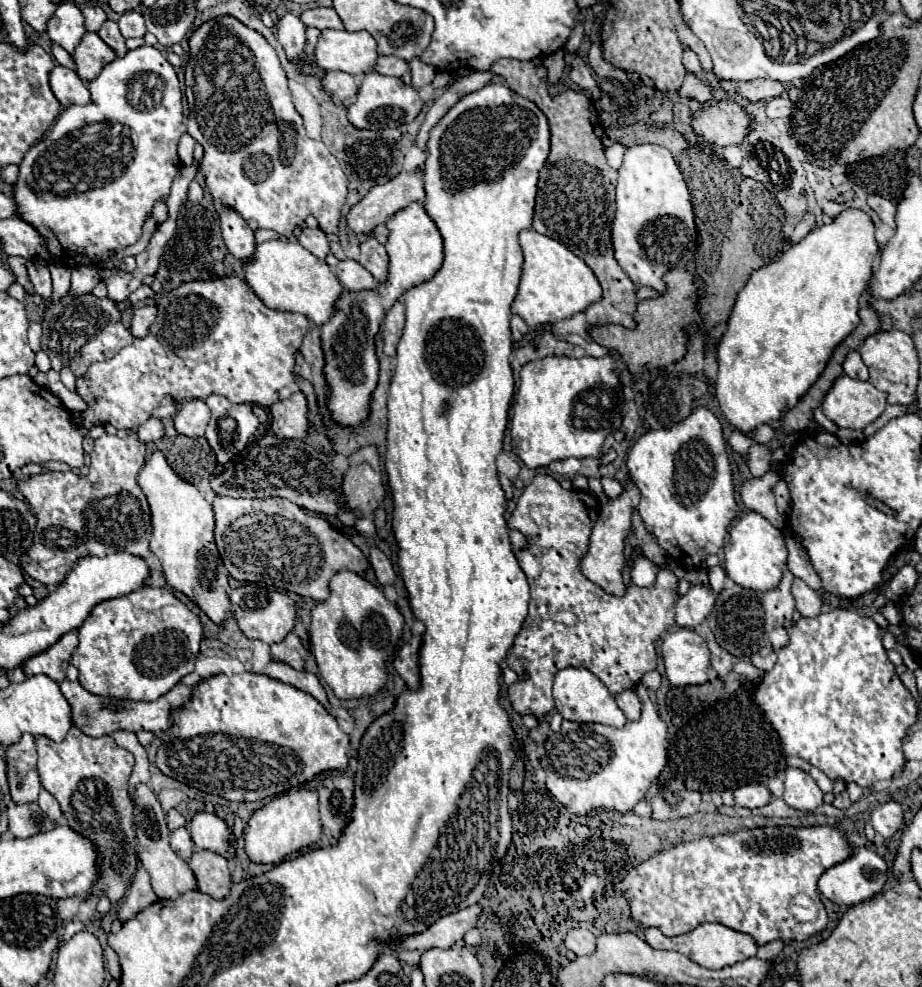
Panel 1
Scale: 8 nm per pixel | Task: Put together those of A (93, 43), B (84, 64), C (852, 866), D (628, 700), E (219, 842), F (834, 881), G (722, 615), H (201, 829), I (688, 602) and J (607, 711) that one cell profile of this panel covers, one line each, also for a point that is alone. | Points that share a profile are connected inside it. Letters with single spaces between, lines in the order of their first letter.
A B
C F
D
E H
G
I
J

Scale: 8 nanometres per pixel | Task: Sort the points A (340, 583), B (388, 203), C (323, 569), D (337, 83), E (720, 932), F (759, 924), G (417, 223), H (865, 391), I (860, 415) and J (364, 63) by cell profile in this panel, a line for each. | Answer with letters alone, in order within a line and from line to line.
A
B
C
D
E
F
G
H I
J

